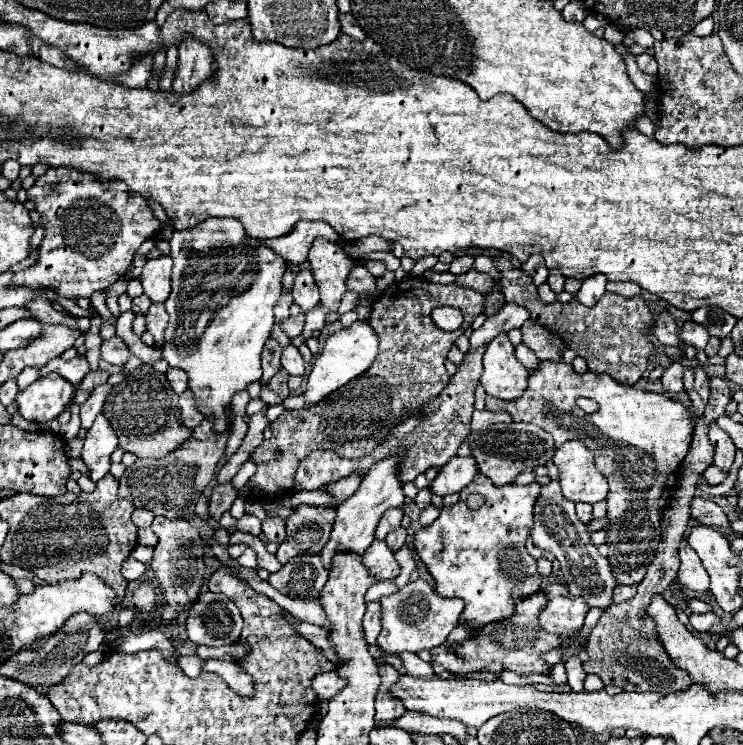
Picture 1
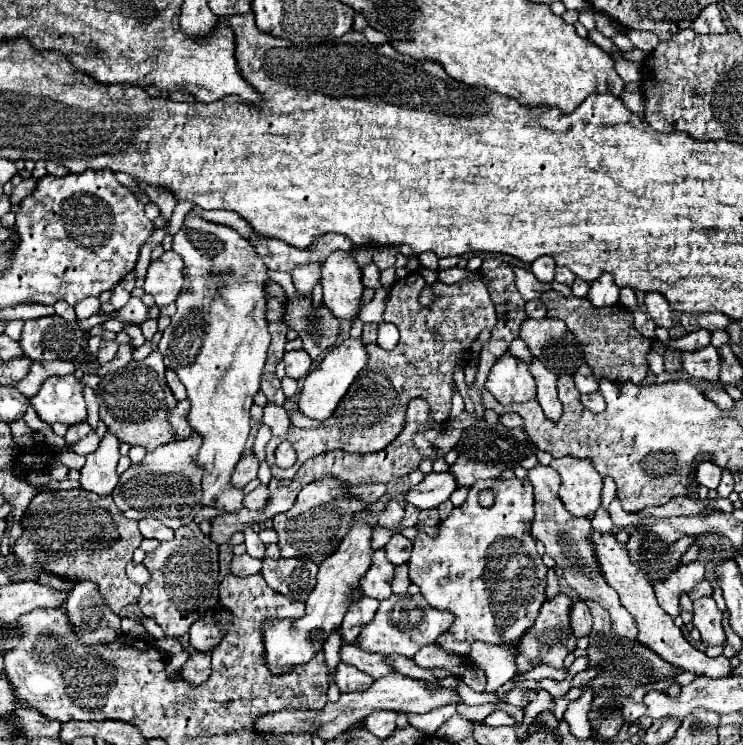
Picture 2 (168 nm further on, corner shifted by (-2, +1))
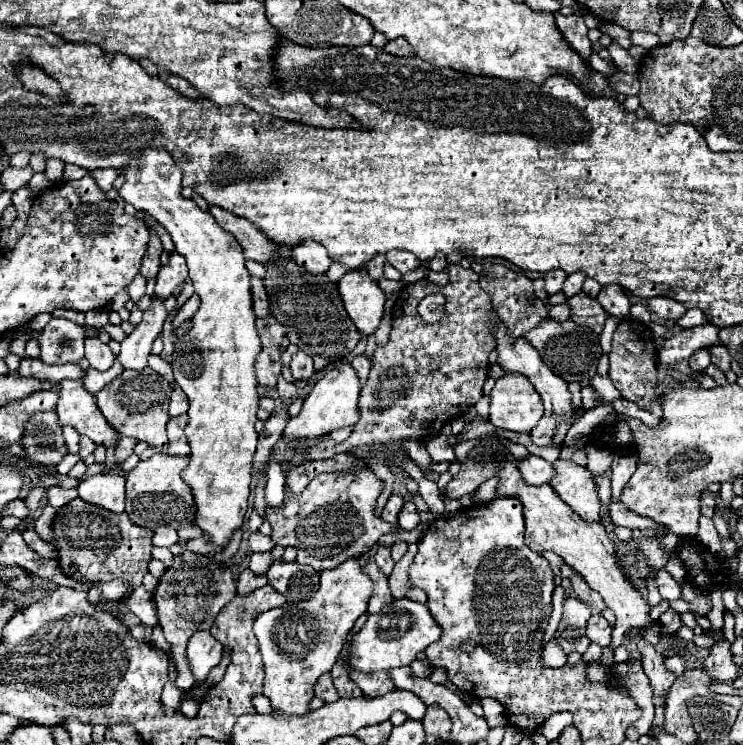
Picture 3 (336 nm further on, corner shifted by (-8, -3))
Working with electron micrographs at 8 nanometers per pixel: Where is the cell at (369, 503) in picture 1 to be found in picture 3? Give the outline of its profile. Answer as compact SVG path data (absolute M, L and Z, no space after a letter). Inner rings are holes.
M353 557L335 569L323 571L319 591L309 601L277 607L255 619L253 631L265 663L263 695L271 699L275 715L303 715L309 711L317 677L331 671L351 627L367 611L371 591L373 583L367 579L361 559Z

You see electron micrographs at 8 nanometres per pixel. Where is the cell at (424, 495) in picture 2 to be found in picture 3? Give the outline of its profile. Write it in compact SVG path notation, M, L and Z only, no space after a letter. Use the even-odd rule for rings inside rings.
M407 501L403 505L403 511L399 513L399 525L401 529L415 529L421 521L421 513L413 501Z

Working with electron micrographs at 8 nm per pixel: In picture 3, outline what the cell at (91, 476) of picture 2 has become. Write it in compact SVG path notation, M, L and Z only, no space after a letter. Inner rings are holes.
M99 473L87 477L77 487L79 497L87 503L121 513L125 509L125 477L119 473Z

